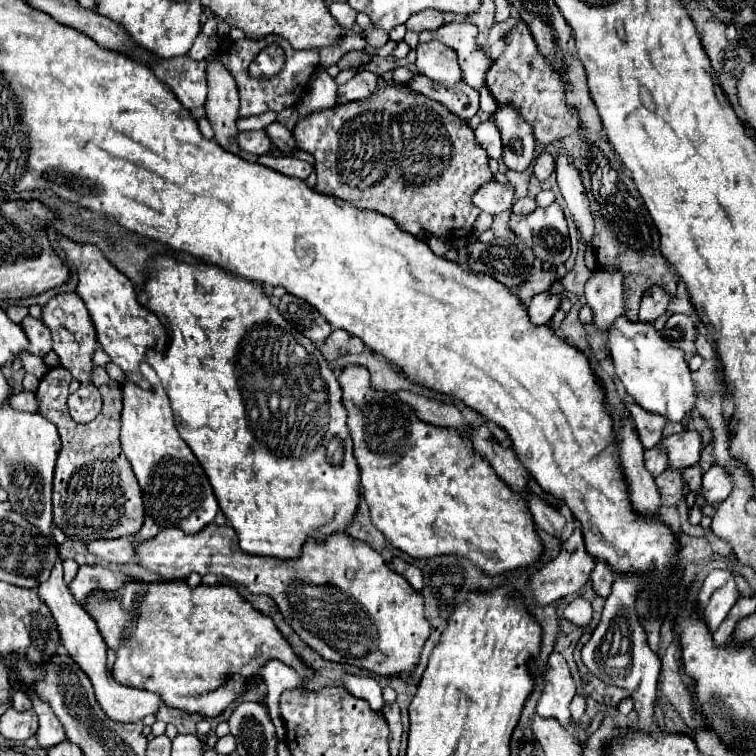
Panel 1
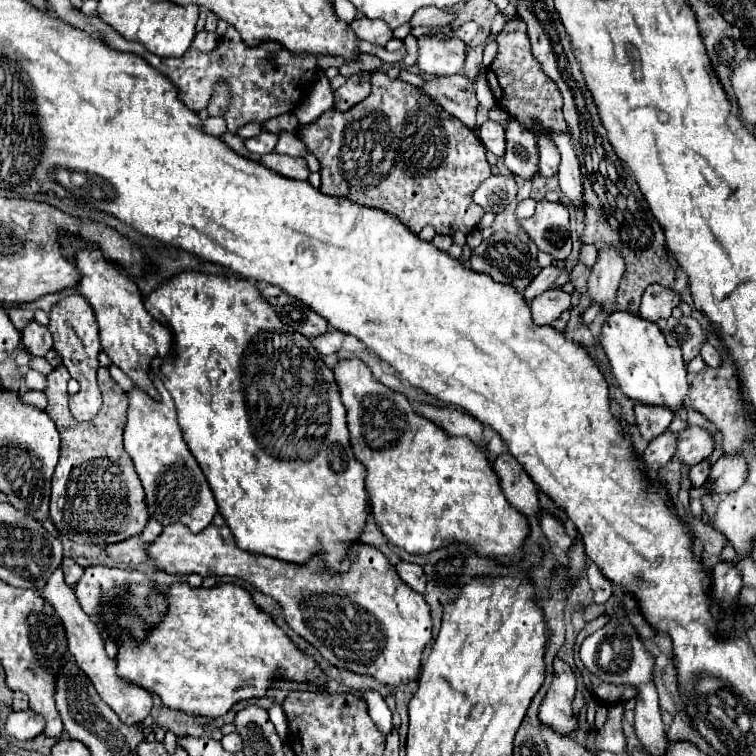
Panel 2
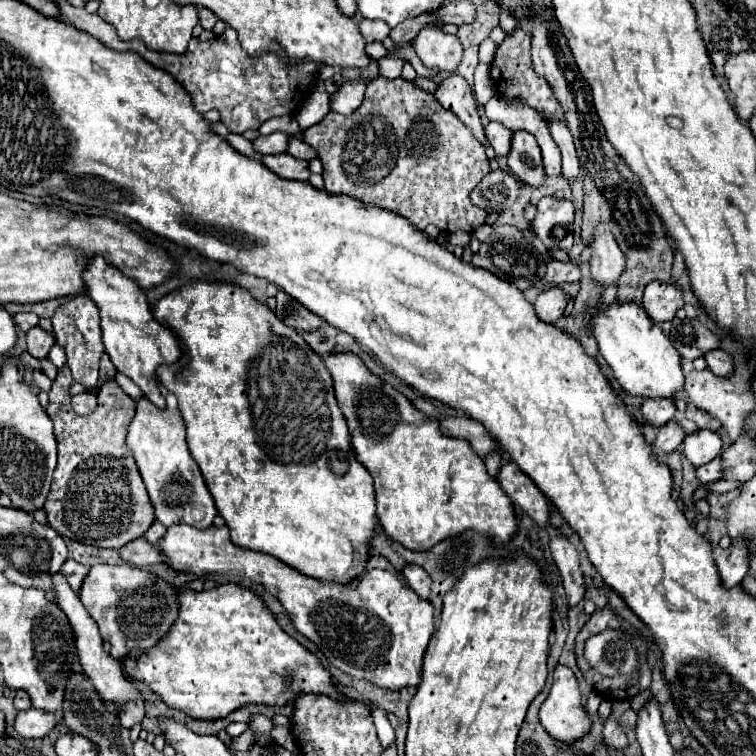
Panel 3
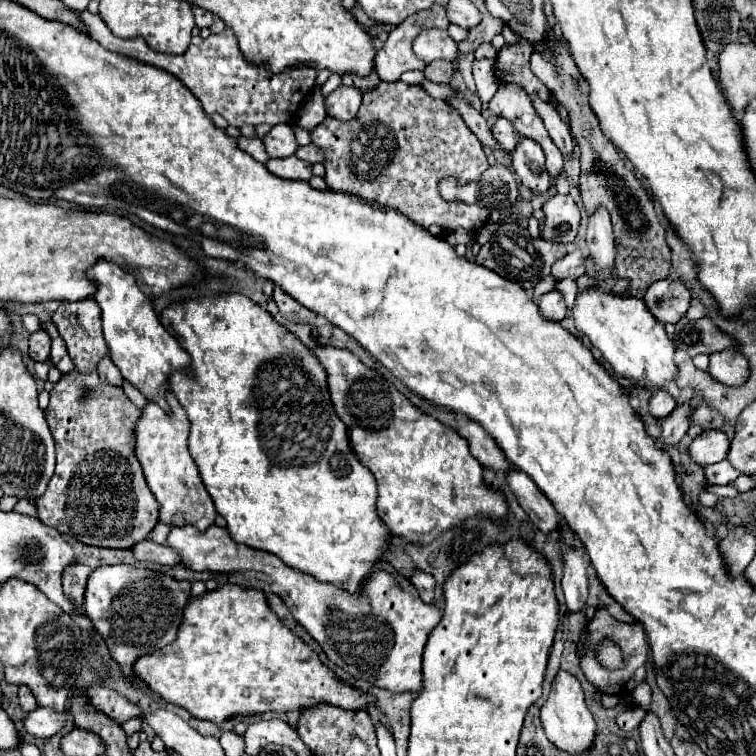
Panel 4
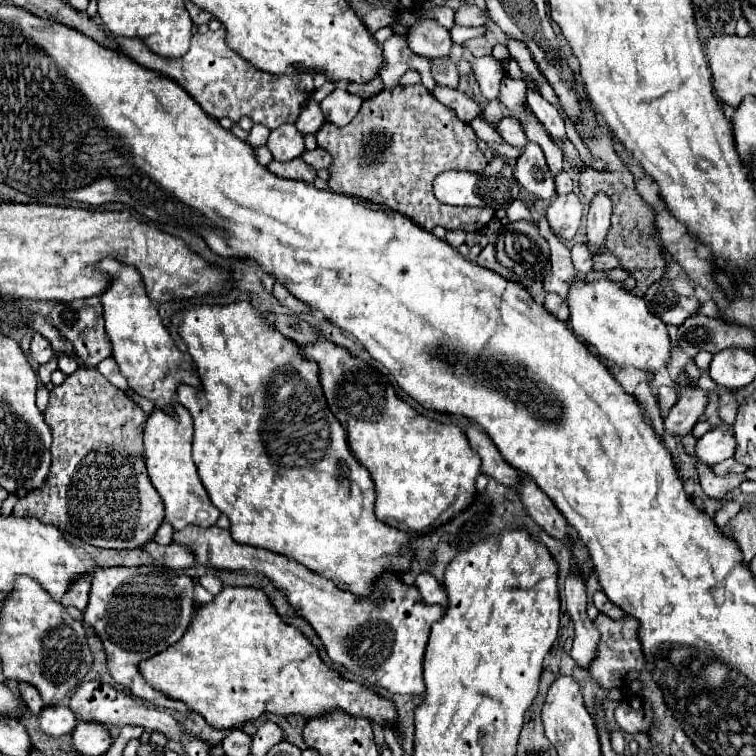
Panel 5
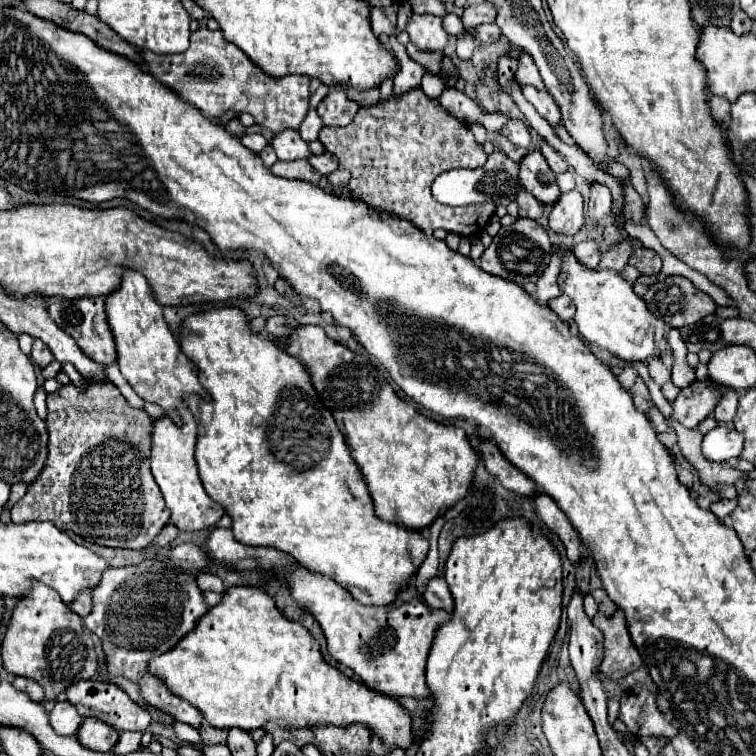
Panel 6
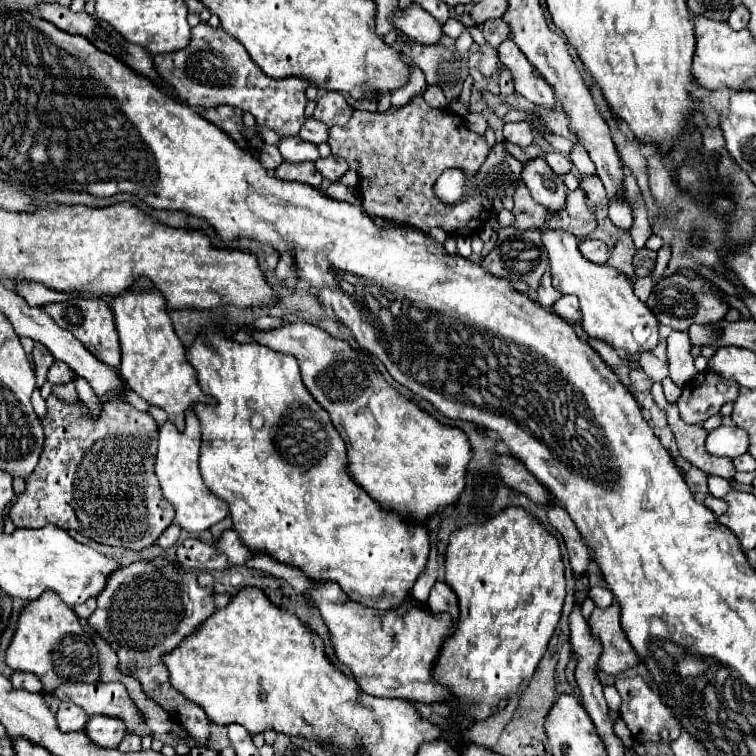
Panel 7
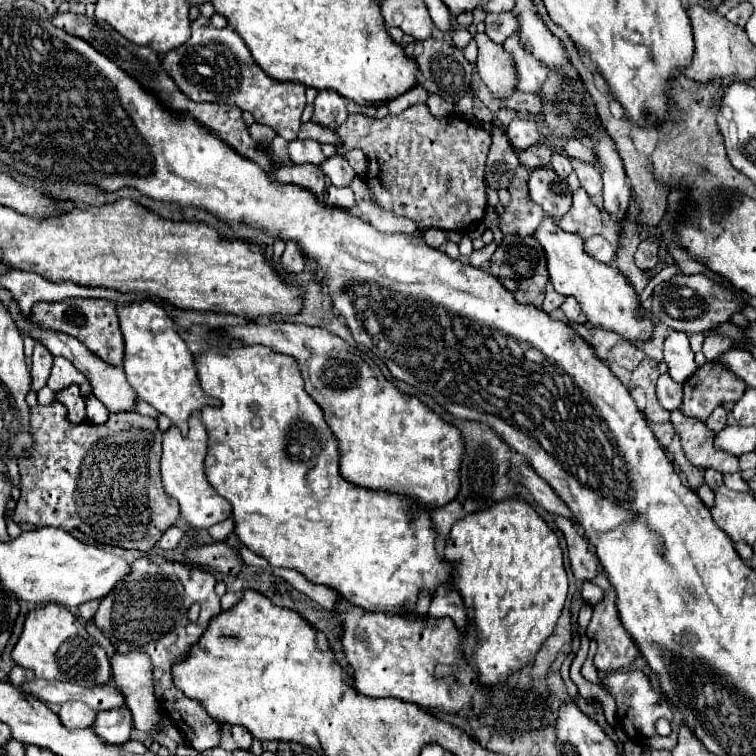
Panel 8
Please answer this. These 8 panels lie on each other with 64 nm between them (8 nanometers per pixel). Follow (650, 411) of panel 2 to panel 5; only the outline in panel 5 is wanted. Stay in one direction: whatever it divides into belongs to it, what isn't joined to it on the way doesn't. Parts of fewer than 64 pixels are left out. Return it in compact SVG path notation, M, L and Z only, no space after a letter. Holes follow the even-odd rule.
M660 386L660 396L658 396L658 406L662 410L662 414L666 416L666 412L676 404L678 400L678 390L674 386Z

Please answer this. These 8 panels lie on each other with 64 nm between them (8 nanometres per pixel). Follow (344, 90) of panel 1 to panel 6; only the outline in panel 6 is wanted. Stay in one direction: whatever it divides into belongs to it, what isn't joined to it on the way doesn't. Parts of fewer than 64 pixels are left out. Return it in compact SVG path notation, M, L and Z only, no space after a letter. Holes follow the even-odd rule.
M332 88L316 108L324 126L346 126L358 112L358 104L346 98L342 88Z

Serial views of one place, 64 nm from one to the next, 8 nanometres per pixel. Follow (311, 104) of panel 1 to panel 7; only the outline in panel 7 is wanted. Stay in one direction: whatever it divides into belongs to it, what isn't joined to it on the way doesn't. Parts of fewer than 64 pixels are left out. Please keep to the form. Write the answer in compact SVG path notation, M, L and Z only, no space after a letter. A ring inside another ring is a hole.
M308 118L308 120L304 122L304 126L300 128L300 134L298 134L298 136L300 136L302 140L306 140L306 142L322 144L322 142L328 142L328 132L330 132L328 126L320 124L320 122L314 120L314 118Z

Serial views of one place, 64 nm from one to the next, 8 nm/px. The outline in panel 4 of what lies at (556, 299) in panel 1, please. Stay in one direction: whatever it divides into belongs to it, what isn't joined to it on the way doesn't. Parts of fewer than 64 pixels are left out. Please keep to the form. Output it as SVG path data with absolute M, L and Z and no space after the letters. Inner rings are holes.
M552 290L540 298L540 312L548 320L562 320L566 318L566 304L564 296L558 290Z

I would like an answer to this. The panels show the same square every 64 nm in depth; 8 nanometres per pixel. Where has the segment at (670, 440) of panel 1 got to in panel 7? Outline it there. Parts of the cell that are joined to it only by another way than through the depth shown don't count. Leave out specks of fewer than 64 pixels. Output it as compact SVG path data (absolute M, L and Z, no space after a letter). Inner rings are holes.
M722 424L720 428L712 430L706 440L706 448L714 456L728 456L728 458L738 458L748 452L750 448L750 436L746 430L738 426L728 426Z

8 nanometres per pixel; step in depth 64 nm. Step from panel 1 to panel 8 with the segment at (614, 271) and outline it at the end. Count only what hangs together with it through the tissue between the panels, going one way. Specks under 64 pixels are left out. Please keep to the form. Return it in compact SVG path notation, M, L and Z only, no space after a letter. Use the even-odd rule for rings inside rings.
M572 158L572 166L574 166L574 172L578 174L580 182L582 182L582 188L590 194L594 192L602 192L602 178L600 178L600 172L596 166L588 164L588 162L582 162L578 158Z

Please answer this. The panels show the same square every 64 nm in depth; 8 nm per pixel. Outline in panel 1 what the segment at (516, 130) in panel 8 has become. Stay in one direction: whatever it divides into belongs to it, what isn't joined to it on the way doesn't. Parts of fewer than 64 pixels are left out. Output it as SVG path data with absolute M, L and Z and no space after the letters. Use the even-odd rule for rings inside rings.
M492 120L482 122L482 124L474 130L474 134L476 134L478 144L488 152L490 158L496 158L496 160L502 158L502 140L500 140L500 130L498 130L498 126L496 126Z

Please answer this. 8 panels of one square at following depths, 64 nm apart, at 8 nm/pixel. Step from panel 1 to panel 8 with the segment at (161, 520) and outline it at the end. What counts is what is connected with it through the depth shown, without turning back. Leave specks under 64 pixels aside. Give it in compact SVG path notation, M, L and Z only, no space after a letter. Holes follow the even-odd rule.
M200 412L192 414L188 436L182 436L176 426L172 426L168 432L164 432L162 448L164 448L164 454L160 460L162 484L164 484L164 490L168 492L168 496L172 496L180 502L182 520L196 530L206 530L206 528L230 518L232 516L230 502L226 498L222 498L210 486L210 482L204 474L204 458L208 454L208 432L200 420Z

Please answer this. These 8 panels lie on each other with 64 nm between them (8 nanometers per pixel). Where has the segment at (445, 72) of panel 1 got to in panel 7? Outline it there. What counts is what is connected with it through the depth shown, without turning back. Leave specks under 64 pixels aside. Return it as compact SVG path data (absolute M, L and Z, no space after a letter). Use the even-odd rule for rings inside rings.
M410 4L406 10L394 10L390 20L412 42L418 42L418 44L438 44L438 40L440 40L442 24L436 18L432 18L418 4Z

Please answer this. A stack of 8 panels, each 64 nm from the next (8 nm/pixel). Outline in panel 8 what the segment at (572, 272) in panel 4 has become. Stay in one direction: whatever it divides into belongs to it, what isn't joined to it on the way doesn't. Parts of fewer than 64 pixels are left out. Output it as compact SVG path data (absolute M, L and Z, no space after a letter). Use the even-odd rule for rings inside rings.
M592 236L590 240L586 240L586 248L596 260L600 260L604 264L610 264L612 258L616 256L616 248L602 236Z

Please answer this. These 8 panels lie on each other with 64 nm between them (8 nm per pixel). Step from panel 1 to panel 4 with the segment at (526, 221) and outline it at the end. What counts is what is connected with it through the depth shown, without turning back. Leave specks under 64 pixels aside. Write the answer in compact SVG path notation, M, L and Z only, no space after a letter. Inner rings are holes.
M552 196L544 204L544 238L558 244L572 244L580 226L580 208L574 198L568 196Z

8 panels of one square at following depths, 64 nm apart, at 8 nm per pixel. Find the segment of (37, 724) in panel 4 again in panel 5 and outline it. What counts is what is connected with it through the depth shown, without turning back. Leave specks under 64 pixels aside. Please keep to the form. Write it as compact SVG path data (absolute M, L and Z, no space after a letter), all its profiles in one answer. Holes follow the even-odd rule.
M60 704L60 708L46 708L38 716L40 730L48 736L64 736L72 734L78 724L76 714L70 710L68 704Z

